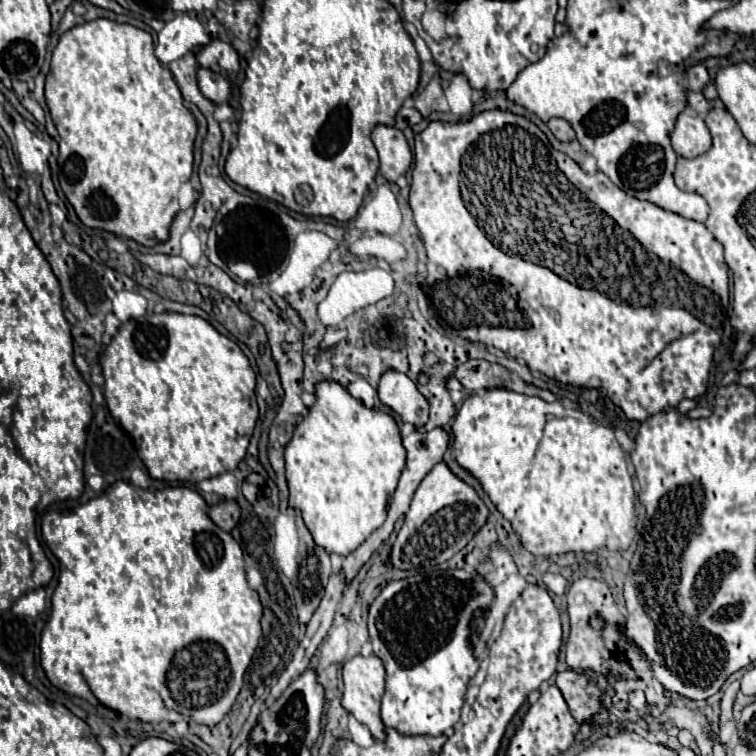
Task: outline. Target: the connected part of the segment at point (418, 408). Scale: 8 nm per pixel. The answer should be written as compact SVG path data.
M386 371L378 383L378 397L406 423L424 425L428 421L428 401L404 373Z

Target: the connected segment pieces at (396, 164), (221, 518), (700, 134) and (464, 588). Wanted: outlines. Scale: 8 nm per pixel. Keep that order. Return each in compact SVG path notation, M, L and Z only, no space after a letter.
M376 125L372 131L372 143L380 155L380 173L388 181L396 181L412 165L412 151L400 129Z
M222 499L218 505L210 507L210 519L224 531L230 531L240 519L240 507L236 501Z
M682 111L676 119L676 129L672 133L672 147L682 157L696 157L708 151L712 145L710 131L700 115L694 115L692 111Z
M436 569L430 575L414 575L388 583L370 605L368 629L374 653L386 667L386 691L382 697L382 723L396 729L400 735L444 735L460 719L468 681L478 671L472 647L468 643L470 621L492 601L492 589L478 573L464 569Z

